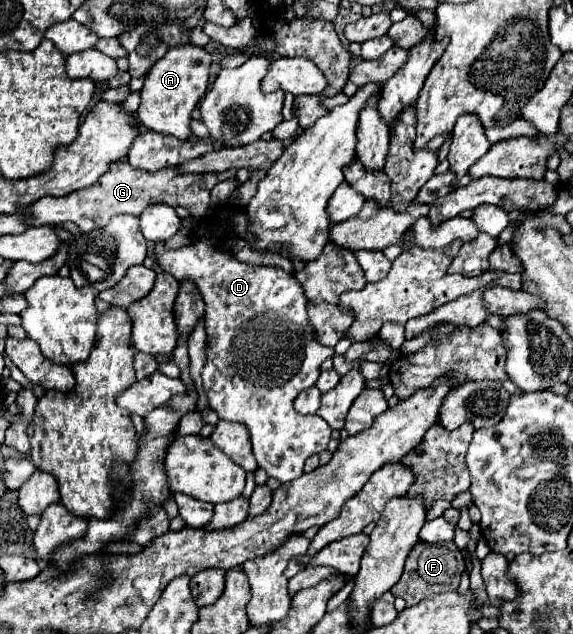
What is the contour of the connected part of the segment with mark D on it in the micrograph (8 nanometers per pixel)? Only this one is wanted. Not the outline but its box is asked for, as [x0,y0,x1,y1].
[155,208,333,482]

